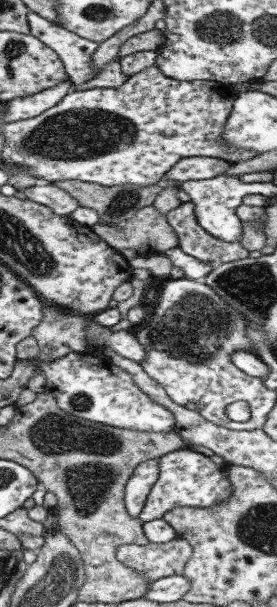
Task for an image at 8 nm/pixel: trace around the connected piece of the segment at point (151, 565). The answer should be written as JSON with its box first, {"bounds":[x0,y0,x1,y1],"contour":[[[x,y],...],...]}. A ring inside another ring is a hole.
{"bounds":[116,537,192,582],"contour":[[[179,537],[165,544],[123,545],[116,553],[122,563],[142,572],[152,582],[164,576],[181,575],[191,555],[192,546]]]}

